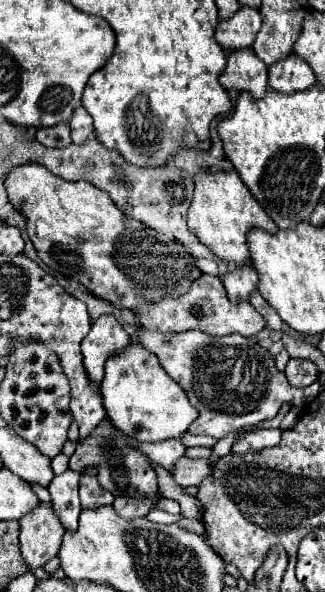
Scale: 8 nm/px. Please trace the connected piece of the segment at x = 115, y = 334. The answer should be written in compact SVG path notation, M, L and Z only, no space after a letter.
M100 315L96 321L92 321L90 333L82 341L82 355L84 367L94 385L100 385L104 377L106 359L128 343L130 337L114 315Z

